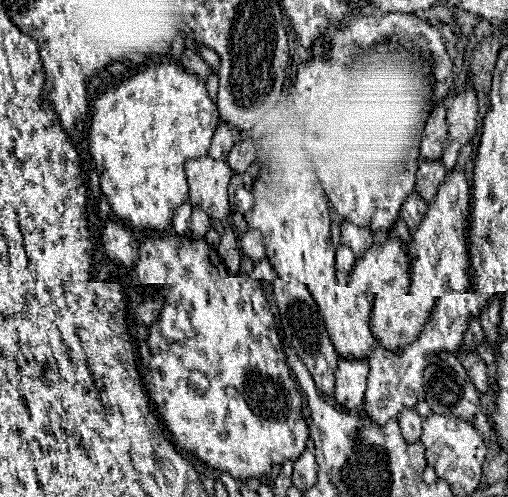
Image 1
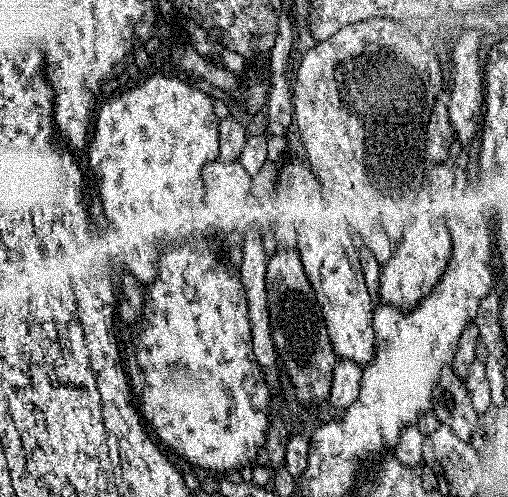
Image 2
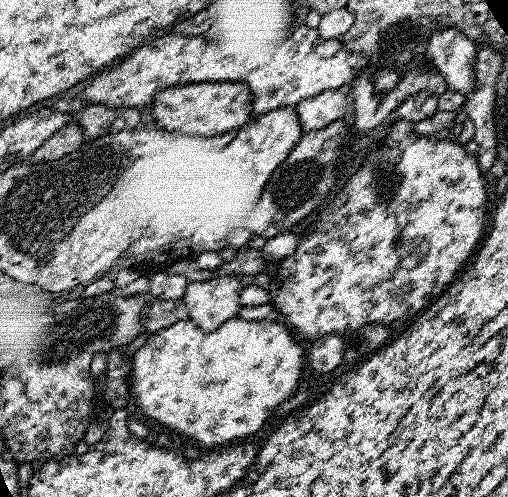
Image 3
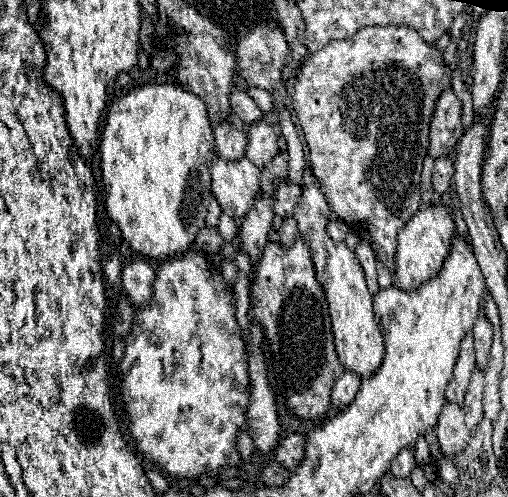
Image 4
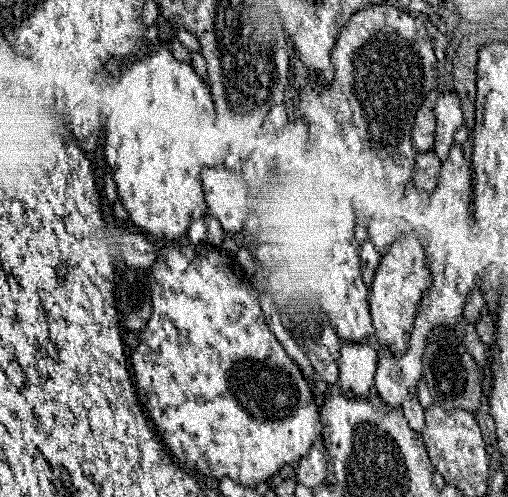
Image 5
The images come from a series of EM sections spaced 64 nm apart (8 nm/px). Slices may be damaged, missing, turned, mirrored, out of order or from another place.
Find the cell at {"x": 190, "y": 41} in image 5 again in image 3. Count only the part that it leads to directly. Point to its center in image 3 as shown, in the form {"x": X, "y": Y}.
{"x": 99, "y": 364}

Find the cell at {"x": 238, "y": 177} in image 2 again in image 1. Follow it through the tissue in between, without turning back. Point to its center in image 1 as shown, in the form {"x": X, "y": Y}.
{"x": 209, "y": 179}

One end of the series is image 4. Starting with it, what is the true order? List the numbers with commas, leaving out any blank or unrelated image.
4, 2, 3, 1, 5

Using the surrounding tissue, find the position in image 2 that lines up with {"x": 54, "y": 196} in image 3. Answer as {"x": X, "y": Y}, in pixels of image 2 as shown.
{"x": 397, "y": 110}

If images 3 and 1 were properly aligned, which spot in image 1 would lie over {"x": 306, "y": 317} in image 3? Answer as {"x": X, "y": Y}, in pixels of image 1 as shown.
{"x": 167, "y": 261}

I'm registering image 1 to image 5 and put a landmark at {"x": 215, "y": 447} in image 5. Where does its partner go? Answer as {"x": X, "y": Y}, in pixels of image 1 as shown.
{"x": 216, "y": 439}

